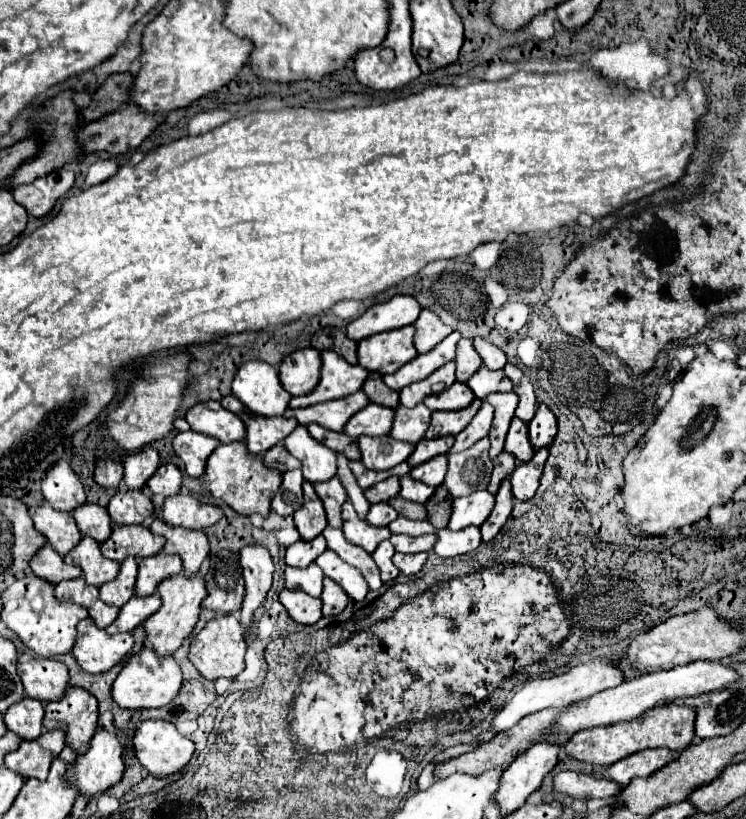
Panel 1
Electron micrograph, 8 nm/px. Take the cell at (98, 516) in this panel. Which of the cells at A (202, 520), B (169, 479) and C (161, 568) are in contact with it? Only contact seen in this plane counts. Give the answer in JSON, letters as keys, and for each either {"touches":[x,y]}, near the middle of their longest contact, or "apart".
{"A":"apart","B":"apart","C":"apart"}

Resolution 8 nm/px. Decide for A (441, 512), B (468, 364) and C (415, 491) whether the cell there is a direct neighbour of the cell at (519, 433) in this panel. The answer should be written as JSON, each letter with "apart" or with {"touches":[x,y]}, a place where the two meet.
{"A":"apart","B":"apart","C":"apart"}

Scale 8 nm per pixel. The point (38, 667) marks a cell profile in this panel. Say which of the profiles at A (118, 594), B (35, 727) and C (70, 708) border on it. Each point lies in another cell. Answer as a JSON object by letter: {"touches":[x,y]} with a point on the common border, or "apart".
{"A":"apart","B":{"touches":[36,699]},"C":{"touches":[59,698]}}

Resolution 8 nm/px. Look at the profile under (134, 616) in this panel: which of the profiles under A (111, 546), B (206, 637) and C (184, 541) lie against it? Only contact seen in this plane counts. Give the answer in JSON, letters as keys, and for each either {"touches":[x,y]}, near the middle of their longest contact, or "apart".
{"A":"apart","B":"apart","C":"apart"}

